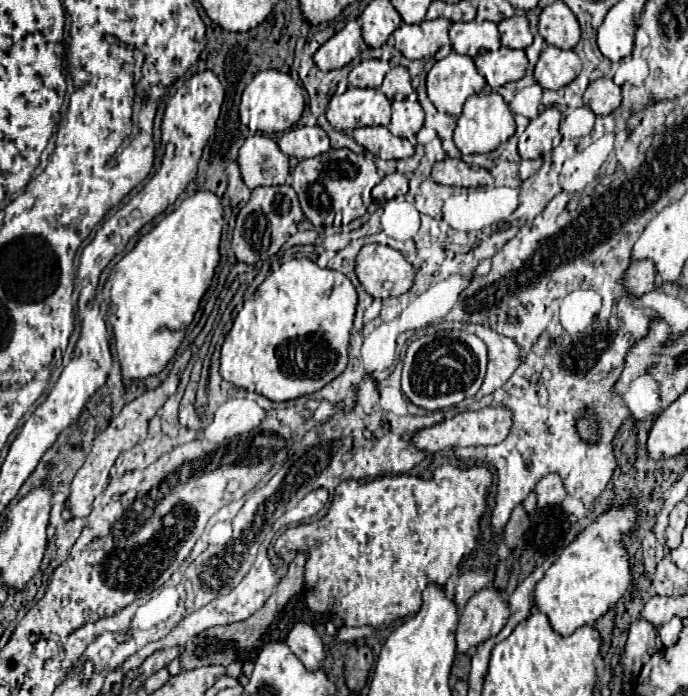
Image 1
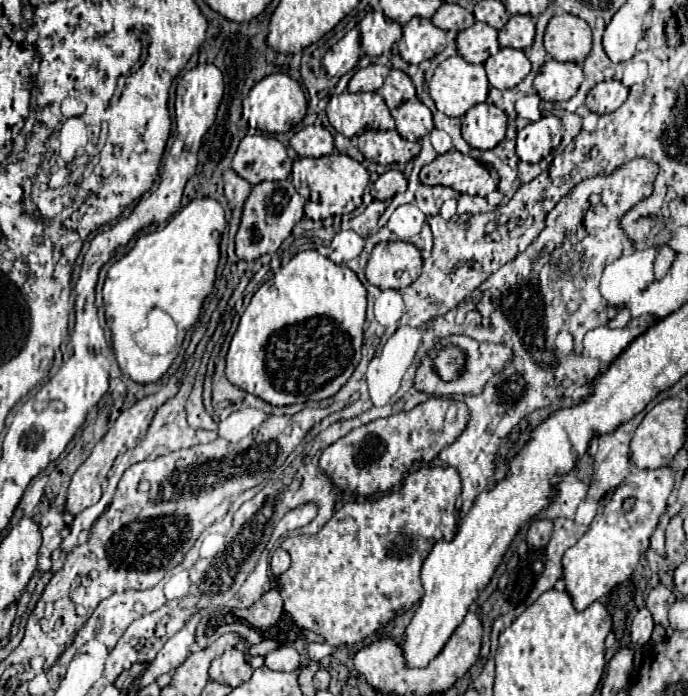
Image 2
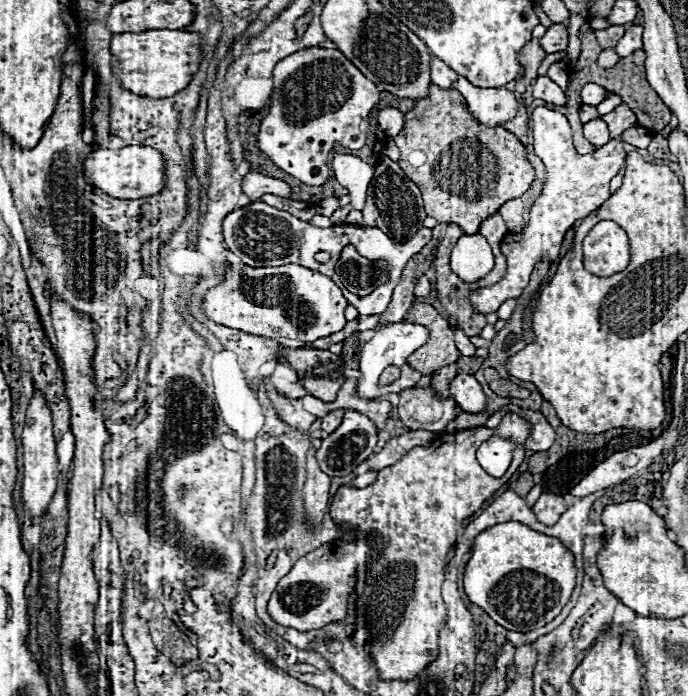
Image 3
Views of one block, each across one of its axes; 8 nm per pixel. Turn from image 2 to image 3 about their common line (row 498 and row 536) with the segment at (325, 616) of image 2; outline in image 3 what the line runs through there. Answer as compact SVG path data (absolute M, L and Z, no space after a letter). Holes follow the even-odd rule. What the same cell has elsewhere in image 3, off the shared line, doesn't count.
M506 412L498 428L468 428L464 432L440 434L430 446L414 446L406 452L394 466L382 468L374 484L366 488L342 486L334 494L330 504L330 516L338 526L348 528L360 536L374 536L380 540L376 556L360 574L360 584L354 588L356 596L356 616L358 624L368 628L368 650L376 662L380 680L412 680L438 656L438 634L444 628L446 604L442 600L442 582L446 570L446 556L456 544L456 532L464 518L472 516L500 486L504 486L510 476L518 470L524 460L524 442L530 436L530 422L516 412ZM492 436L512 440L516 444L510 468L502 478L492 478L476 460L476 450L482 442Z

